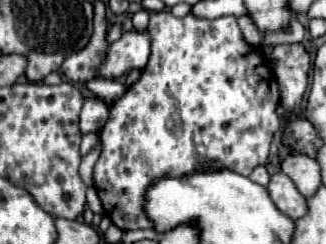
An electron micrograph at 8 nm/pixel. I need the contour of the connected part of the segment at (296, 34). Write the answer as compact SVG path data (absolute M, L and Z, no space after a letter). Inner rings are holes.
M297 19L291 22L291 31L283 31L283 35L267 35L263 43L267 45L275 45L275 43L301 43L303 35L305 35L305 27L299 23Z

